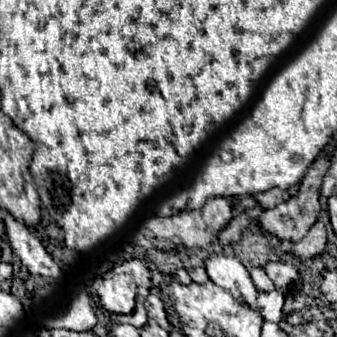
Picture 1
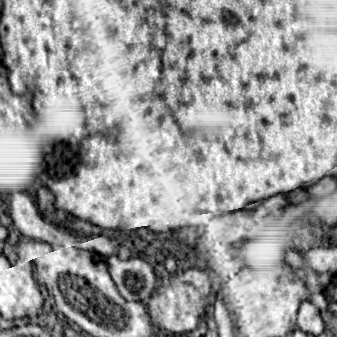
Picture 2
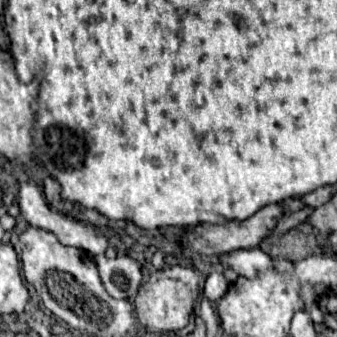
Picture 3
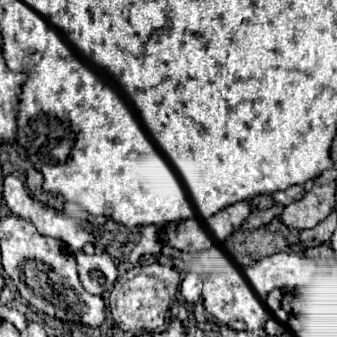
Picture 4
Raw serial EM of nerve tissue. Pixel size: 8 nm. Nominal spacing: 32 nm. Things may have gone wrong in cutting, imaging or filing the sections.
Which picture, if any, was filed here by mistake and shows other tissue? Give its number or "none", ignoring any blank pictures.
none

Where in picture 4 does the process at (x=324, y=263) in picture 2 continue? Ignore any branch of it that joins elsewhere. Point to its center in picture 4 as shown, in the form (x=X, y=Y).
(x=240, y=291)

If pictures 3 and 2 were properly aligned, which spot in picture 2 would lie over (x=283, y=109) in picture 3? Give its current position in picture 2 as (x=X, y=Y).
(x=271, y=106)

